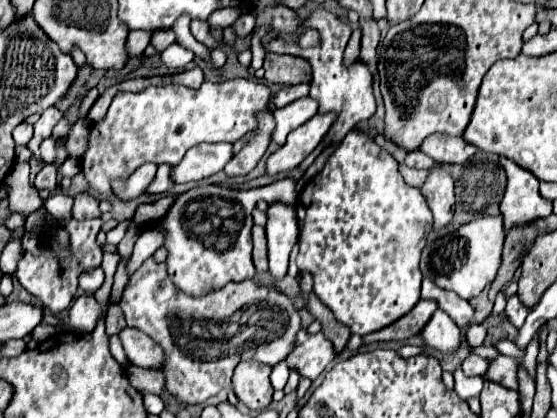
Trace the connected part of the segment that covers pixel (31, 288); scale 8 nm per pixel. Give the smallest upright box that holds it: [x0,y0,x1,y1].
[16,219,102,313]

